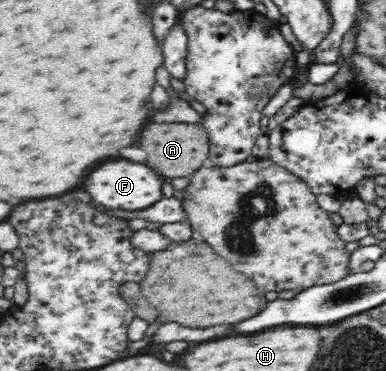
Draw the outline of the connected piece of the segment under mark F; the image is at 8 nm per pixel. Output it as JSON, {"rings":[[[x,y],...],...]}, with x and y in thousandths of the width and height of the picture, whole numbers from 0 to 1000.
{"rings":[[[334,431],[277,437],[246,453],[236,469],[225,469],[215,485],[215,507],[236,528],[236,544],[277,561],[319,561],[319,566],[370,566],[402,550],[407,539],[417,539],[417,496],[422,485],[391,453]]]}

